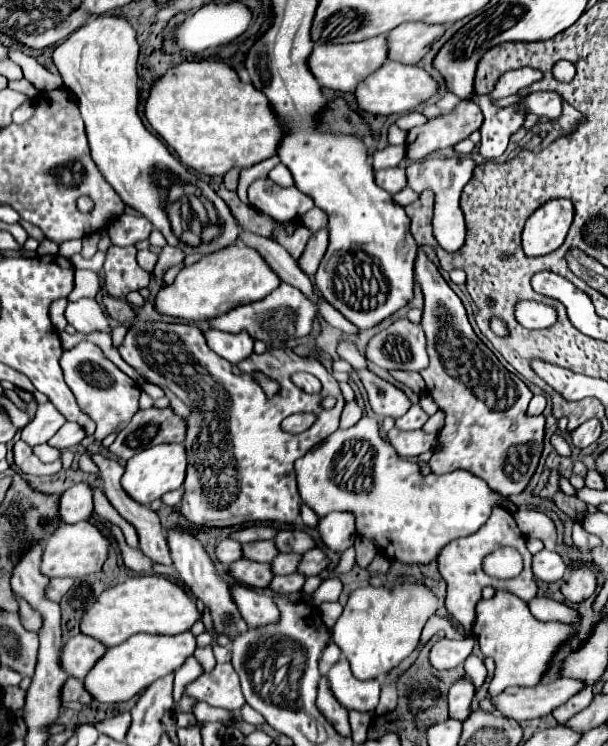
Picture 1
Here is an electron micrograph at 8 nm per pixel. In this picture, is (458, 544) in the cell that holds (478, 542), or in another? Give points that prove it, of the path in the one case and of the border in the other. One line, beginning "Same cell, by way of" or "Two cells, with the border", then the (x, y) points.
Same cell, by way of (468, 543)

